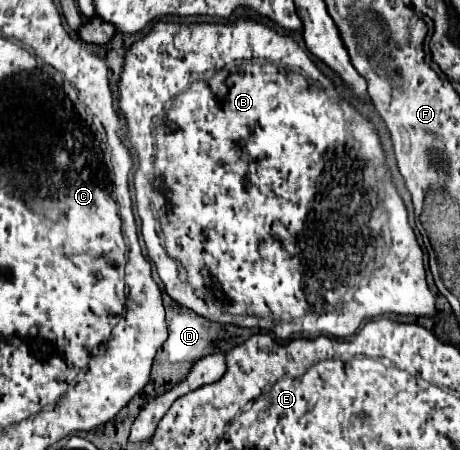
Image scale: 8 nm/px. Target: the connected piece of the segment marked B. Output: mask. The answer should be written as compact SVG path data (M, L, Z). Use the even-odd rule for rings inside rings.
M244 18L234 24L158 22L148 36L132 44L128 50L118 88L120 110L128 122L128 138L140 158L140 168L134 174L134 188L136 198L144 202L138 204L138 216L142 220L146 252L150 262L156 264L164 290L180 306L186 306L214 322L266 328L280 340L288 339L290 334L316 336L324 332L326 336L344 339L357 333L362 322L384 312L412 316L432 316L436 312L434 294L426 284L422 250L408 224L406 206L390 182L390 172L384 164L384 152L374 126L366 118L352 120L344 116L338 100L326 94L326 88L334 88L332 82L290 36L282 36L268 26Z

